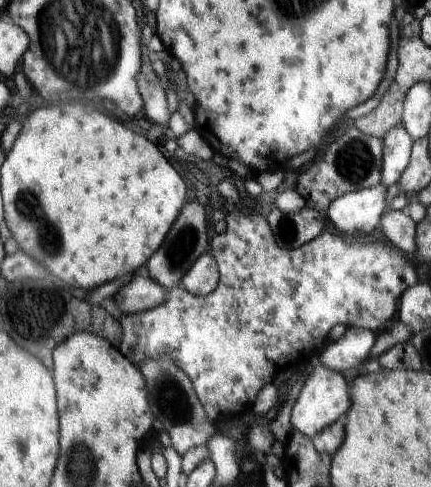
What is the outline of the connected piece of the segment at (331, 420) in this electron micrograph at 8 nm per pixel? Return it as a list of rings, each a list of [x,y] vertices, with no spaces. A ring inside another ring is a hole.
[[[320,364],[311,372],[300,390],[292,407],[291,425],[293,431],[306,435],[309,439],[335,424],[347,411],[350,403],[350,388],[341,373]]]

